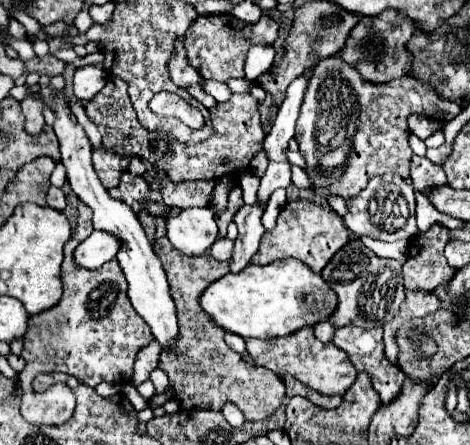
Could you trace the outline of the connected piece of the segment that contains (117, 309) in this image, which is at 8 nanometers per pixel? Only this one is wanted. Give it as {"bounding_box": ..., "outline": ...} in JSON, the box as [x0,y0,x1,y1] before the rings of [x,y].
{"bounding_box":[19,203,153,425],"outline":[[[85,203],[77,205],[77,227],[65,243],[65,261],[61,267],[63,297],[53,309],[33,315],[29,319],[27,335],[23,337],[25,347],[21,357],[25,359],[25,369],[19,373],[19,385],[23,387],[21,415],[35,425],[61,425],[71,417],[67,411],[47,411],[47,403],[35,405],[35,391],[31,389],[35,375],[63,371],[89,387],[97,387],[101,381],[127,385],[131,383],[135,355],[153,341],[147,323],[135,313],[131,301],[127,299],[125,275],[117,259],[95,271],[83,269],[73,261],[75,247],[94,231],[92,215],[92,210]]]}

